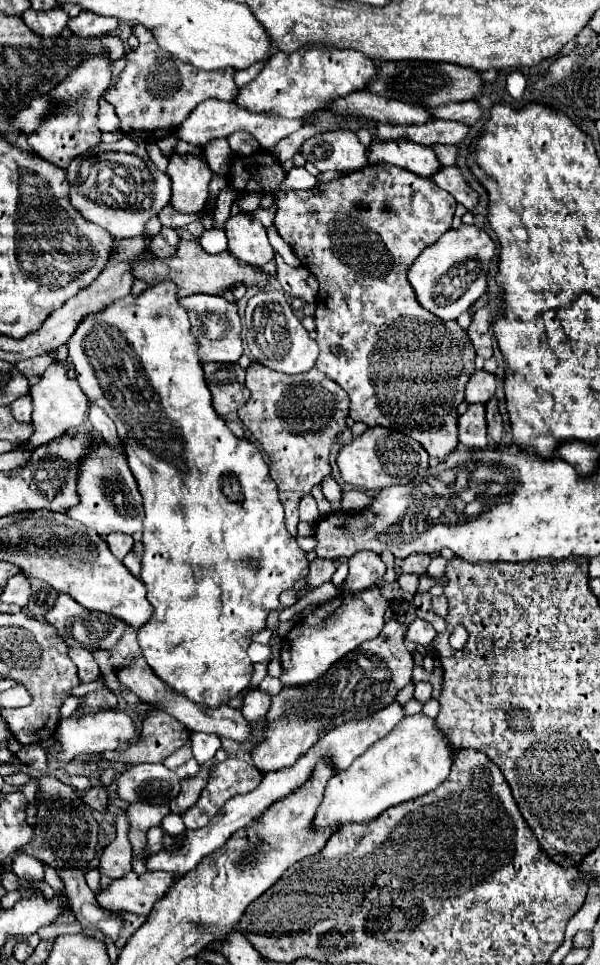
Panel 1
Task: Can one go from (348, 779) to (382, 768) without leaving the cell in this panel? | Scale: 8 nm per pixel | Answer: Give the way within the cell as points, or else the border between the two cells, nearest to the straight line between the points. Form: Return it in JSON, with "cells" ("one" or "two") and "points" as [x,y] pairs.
{"cells":"one","points":[[365,778]]}

